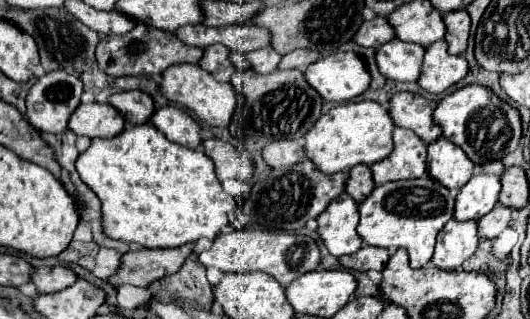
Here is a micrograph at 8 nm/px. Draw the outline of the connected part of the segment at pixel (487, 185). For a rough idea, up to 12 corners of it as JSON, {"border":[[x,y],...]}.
{"border":[[472,176],[458,192],[454,220],[480,220],[498,202],[500,176]]}

